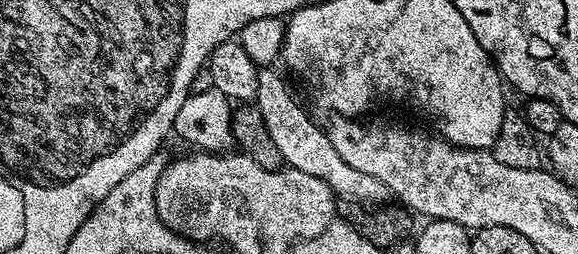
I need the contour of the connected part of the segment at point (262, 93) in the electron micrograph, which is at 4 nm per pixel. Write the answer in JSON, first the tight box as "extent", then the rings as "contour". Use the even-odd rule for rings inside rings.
{"extent":[254,67,391,207],"contour":[[[262,67],[257,75],[257,93],[254,104],[264,119],[268,135],[272,143],[280,150],[283,162],[296,171],[304,171],[304,175],[313,175],[316,179],[324,179],[328,187],[334,192],[335,198],[343,201],[359,201],[367,207],[377,207],[391,200],[390,188],[380,179],[372,175],[364,175],[364,171],[356,171],[356,167],[348,167],[340,155],[336,155],[336,147],[332,147],[329,132],[317,129],[306,118],[306,113],[294,102],[285,81],[272,67]]]}

